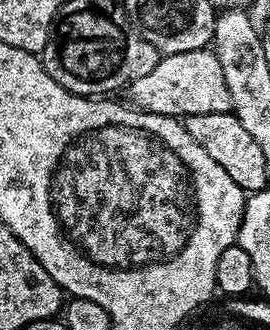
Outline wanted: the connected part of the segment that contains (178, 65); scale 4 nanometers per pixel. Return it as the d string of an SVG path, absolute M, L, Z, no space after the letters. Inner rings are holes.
M210 49L181 51L160 56L157 67L149 75L141 75L129 86L130 104L157 115L186 119L193 115L230 113L231 96L217 55Z

